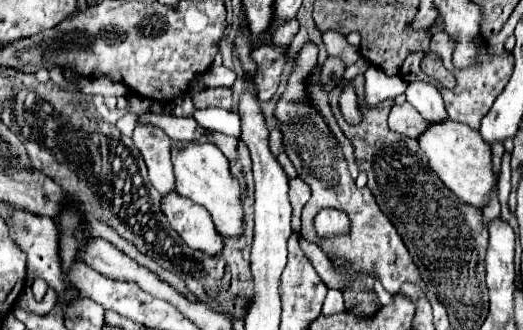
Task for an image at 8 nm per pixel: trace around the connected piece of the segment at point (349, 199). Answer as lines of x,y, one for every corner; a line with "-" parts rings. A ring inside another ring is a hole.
309,42
301,50
301,54
297,58
297,68
289,76
287,90
279,98
277,110
275,110
275,114
279,118
279,128
283,132
285,152
289,156
289,160
293,162
297,174
311,186
311,198
305,204
303,216
301,216
301,220
303,220
301,232
307,240
321,246
321,250
325,254
347,256
347,260
351,260
351,264
355,264
355,268
359,268
361,272
367,272
367,274
377,270
381,284
389,294
399,292
403,282
421,284
423,278
419,276
419,270
417,270
411,254
407,252
403,240
395,232
395,226
391,226
387,216
383,216
383,212
379,212
379,206
375,204
375,198
371,196
371,192
367,188
355,186
355,182
349,176
341,148
337,146
325,120
307,102
307,90
305,90
303,80
311,74
315,64
317,64
317,46
-
323,208
337,208
337,210
349,214
349,232
343,236
333,236
333,238
317,236
313,220
315,220
315,214

